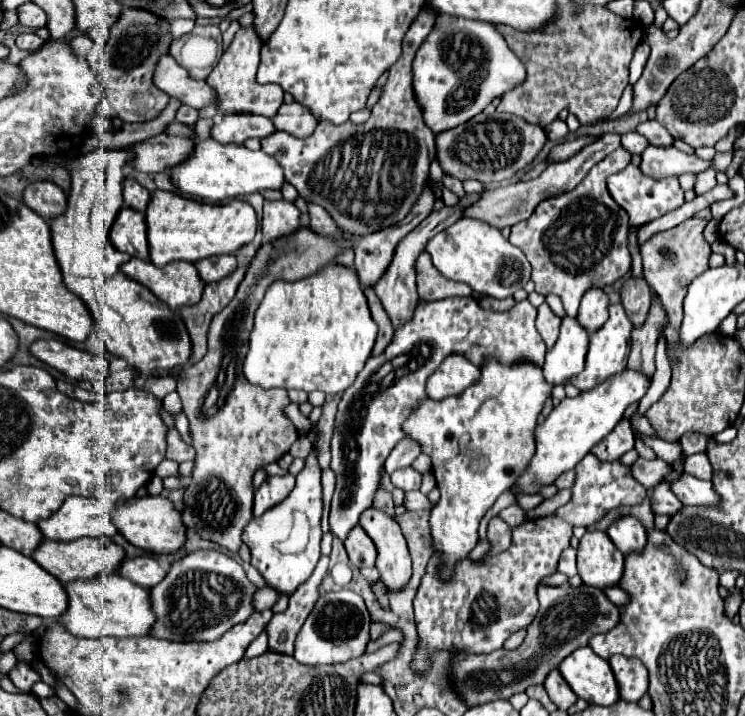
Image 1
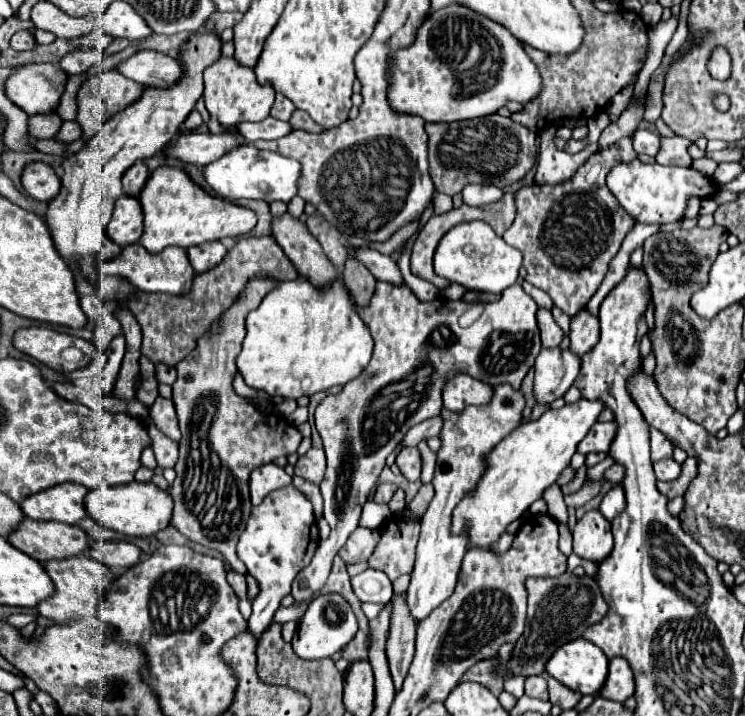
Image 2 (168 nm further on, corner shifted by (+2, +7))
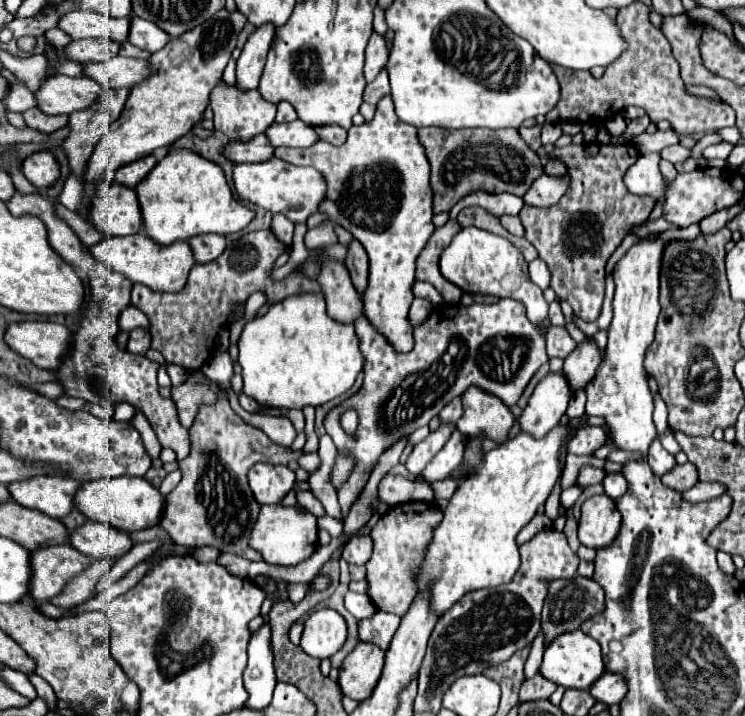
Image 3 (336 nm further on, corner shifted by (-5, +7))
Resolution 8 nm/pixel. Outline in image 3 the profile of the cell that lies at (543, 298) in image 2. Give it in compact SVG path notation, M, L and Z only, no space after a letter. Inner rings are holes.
M552 302L552 304L550 304L550 322L552 322L552 326L566 328L566 318L564 318L558 302Z

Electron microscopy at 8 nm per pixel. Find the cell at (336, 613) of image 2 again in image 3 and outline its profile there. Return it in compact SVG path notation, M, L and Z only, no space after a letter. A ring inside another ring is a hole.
M330 608L310 614L302 632L302 650L314 658L330 658L346 642L346 620Z

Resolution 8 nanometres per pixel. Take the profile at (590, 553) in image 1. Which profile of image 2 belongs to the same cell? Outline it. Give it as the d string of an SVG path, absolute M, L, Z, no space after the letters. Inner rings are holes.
M587 512L573 528L573 552L595 564L609 558L613 550L611 524L597 512Z

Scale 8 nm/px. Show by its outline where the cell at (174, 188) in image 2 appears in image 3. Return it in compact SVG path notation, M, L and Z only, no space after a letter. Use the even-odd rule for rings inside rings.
M186 148L170 150L134 190L140 202L144 232L158 244L172 244L198 234L226 236L240 232L254 218L254 210L234 200L224 170Z

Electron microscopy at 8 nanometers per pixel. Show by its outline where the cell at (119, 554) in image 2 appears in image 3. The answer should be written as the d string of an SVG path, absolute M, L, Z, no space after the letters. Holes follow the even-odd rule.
M88 520L70 534L70 546L86 556L106 560L124 556L132 548L132 540L108 524Z

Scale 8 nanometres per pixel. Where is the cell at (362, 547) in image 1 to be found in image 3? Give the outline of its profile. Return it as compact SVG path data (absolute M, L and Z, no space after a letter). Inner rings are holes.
M352 536L346 544L342 558L348 564L366 564L368 556L372 554L372 540L370 536Z

